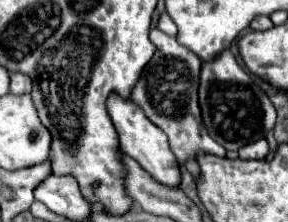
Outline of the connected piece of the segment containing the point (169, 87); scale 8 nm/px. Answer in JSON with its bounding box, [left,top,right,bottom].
[131,28,225,164]

